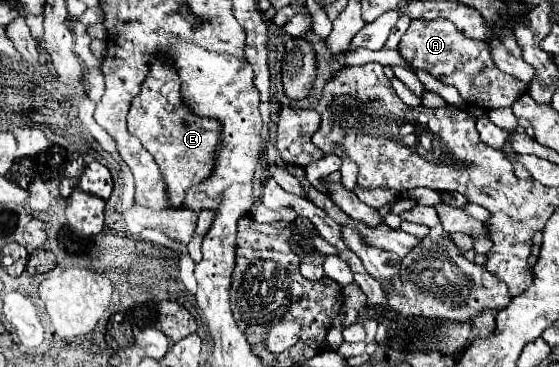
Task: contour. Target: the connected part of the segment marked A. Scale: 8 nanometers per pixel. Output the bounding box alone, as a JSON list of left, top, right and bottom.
[399,19,527,109]

